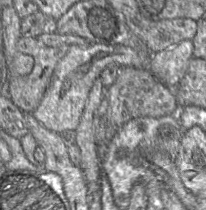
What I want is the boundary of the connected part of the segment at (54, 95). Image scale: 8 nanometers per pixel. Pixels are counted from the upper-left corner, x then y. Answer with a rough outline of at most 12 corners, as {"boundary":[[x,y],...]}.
{"boundary":[[70,45],[33,116],[75,131],[109,65],[148,69],[124,45]]}

